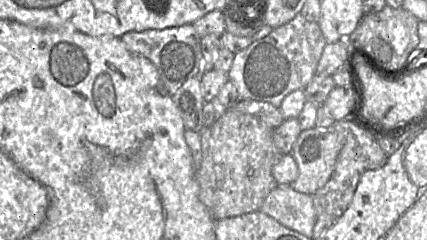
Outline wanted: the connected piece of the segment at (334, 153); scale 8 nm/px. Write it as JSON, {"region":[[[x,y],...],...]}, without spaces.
{"region":[[[332,126],[302,130],[290,153],[298,166],[298,176],[290,186],[301,193],[315,194],[330,179],[342,145],[342,135]]]}

